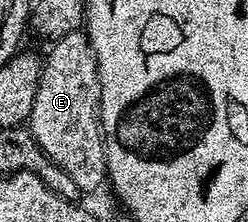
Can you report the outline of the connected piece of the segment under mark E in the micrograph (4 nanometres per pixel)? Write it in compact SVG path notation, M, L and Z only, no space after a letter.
M84 32L69 33L52 42L49 54L44 54L41 77L37 81L35 103L29 116L27 127L33 132L37 145L50 161L60 169L67 171L75 179L75 187L82 194L93 193L101 184L106 184L105 172L105 138L101 131L99 114L101 112L101 84L97 74L97 60L89 39Z

